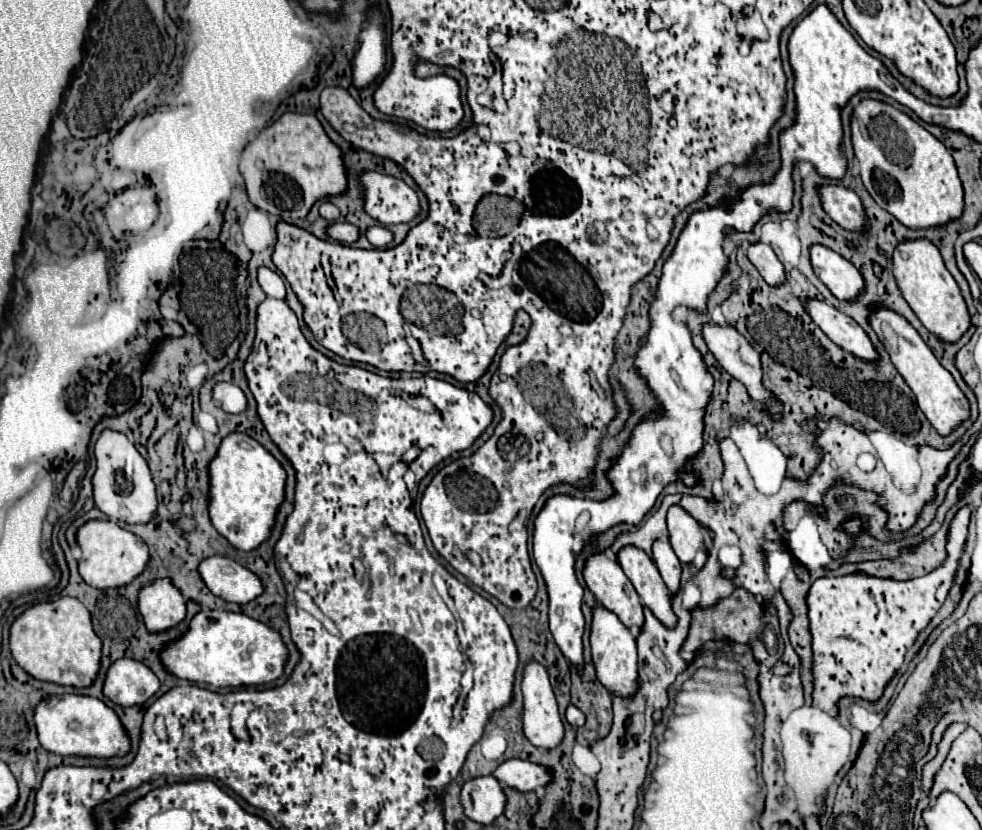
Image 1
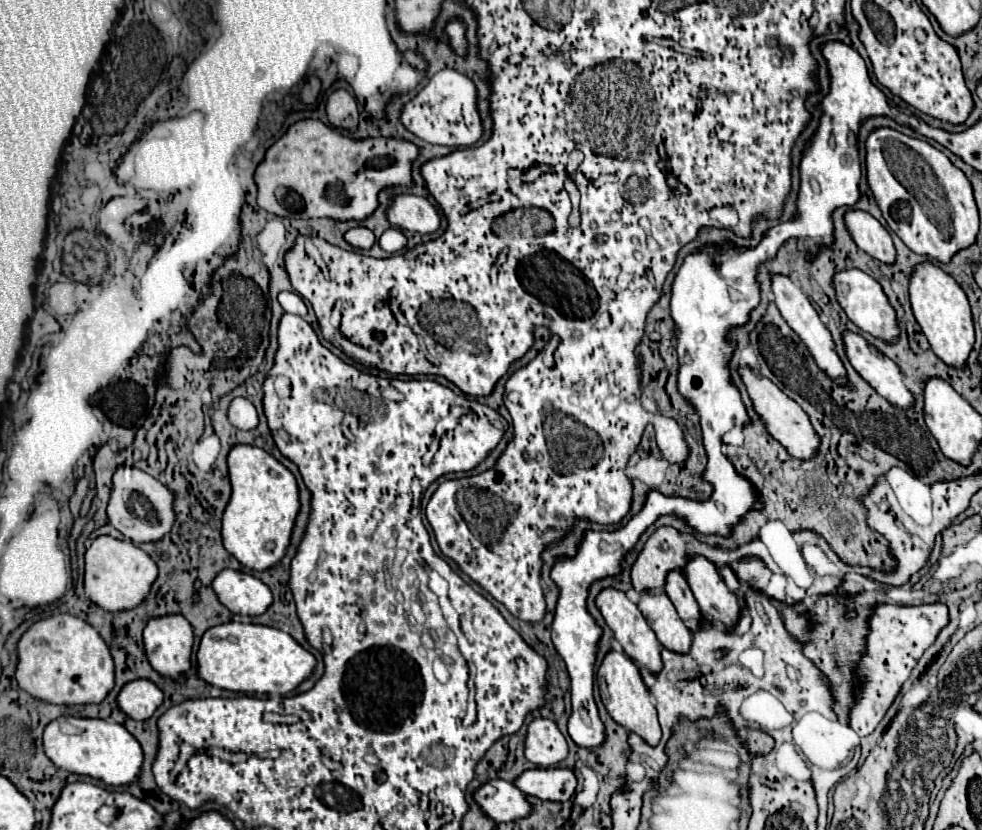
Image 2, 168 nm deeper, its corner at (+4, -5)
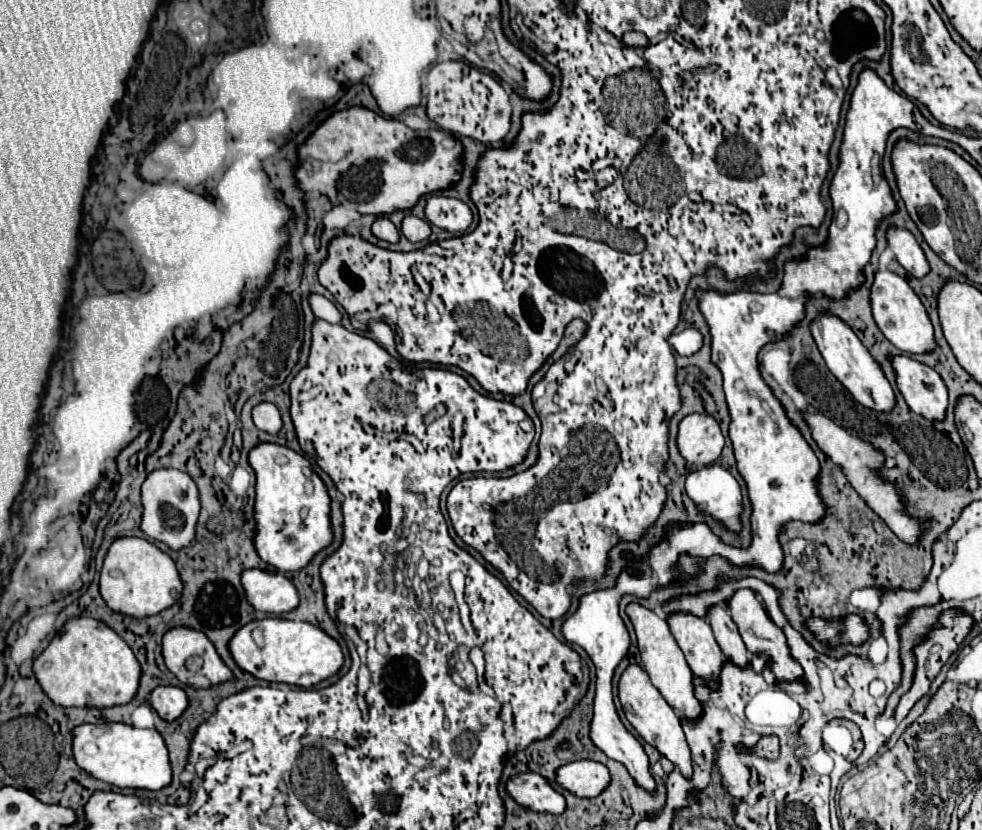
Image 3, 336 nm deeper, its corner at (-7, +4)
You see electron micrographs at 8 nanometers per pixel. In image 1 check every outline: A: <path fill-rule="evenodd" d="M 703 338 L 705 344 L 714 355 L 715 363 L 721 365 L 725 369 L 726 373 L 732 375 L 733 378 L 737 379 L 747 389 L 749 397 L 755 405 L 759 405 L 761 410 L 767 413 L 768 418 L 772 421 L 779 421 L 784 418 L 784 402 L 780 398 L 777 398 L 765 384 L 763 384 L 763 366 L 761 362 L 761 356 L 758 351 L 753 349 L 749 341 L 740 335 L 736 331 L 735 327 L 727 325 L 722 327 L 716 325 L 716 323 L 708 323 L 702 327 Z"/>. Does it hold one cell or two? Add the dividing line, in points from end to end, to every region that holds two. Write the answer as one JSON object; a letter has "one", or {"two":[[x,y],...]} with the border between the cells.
{"A":"one"}

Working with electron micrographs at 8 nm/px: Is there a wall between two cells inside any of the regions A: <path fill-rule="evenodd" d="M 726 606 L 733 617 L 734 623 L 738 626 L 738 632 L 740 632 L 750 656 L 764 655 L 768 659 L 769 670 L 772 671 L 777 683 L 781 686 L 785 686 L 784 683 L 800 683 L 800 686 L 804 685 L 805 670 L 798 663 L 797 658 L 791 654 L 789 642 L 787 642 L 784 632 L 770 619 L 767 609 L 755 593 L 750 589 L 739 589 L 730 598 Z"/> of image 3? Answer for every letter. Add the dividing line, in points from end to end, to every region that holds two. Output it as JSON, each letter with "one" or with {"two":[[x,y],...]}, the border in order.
{"A":"one"}

